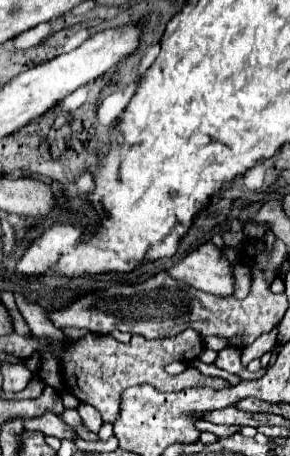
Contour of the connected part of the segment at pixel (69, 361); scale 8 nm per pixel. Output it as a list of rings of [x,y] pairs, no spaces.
[[[187,328],[185,332],[171,336],[171,338],[159,338],[159,340],[147,340],[143,336],[133,336],[129,344],[117,342],[111,336],[103,334],[87,334],[85,338],[79,338],[77,342],[71,344],[53,344],[51,352],[61,360],[61,370],[63,370],[63,380],[69,392],[91,406],[95,406],[105,422],[115,422],[117,410],[121,404],[121,394],[125,388],[135,386],[135,384],[151,384],[161,392],[179,392],[189,386],[211,386],[211,388],[227,388],[229,382],[223,378],[207,378],[201,376],[197,370],[185,370],[183,374],[171,376],[163,370],[165,364],[169,362],[191,362],[201,356],[205,350],[201,334],[195,330]]]

